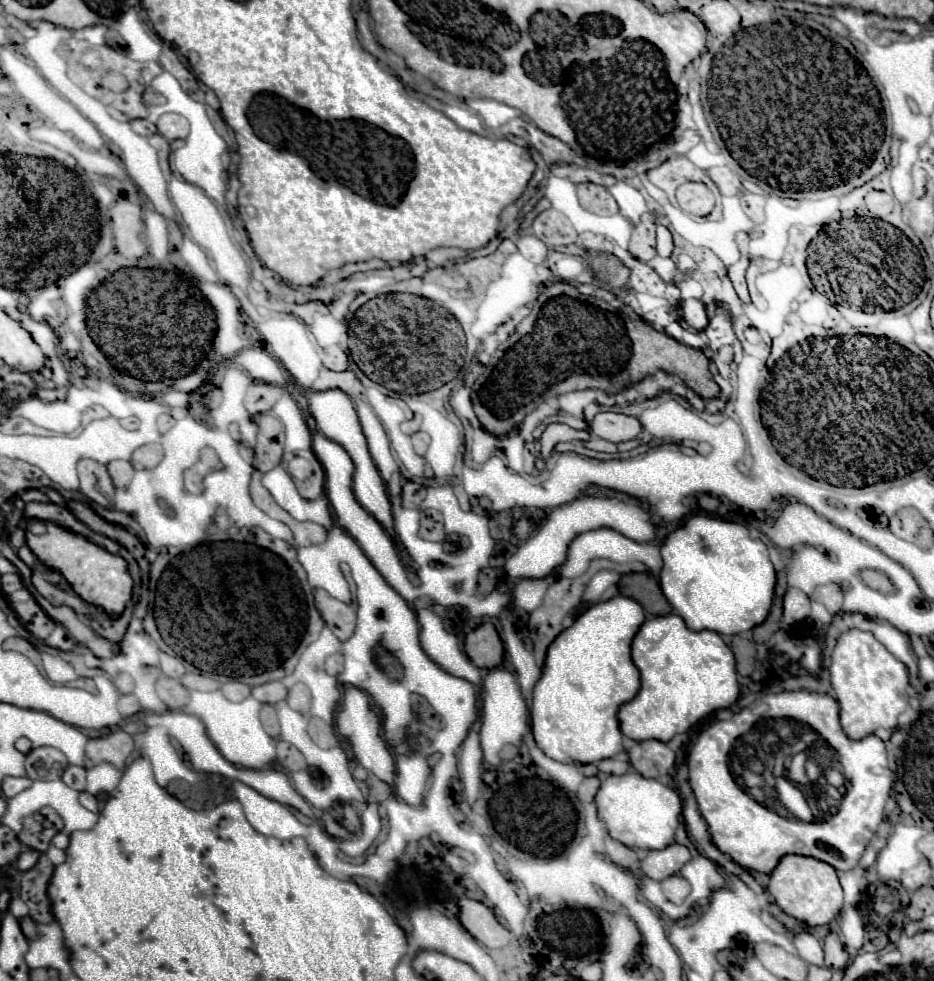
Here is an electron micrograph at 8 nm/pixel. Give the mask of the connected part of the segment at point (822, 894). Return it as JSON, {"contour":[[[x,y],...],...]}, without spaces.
{"contour":[[[795,854],[783,856],[775,866],[775,870],[771,872],[767,888],[775,898],[775,902],[787,914],[803,920],[809,928],[819,924],[829,924],[843,908],[843,888],[839,884],[835,868],[811,856],[795,856]]]}

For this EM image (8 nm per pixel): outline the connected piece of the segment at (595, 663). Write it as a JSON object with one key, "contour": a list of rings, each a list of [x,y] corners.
{"contour":[[[615,596],[607,602],[589,606],[571,628],[563,630],[547,650],[541,680],[533,690],[533,736],[547,756],[559,762],[599,762],[623,752],[623,734],[619,730],[619,706],[629,702],[639,690],[639,670],[631,662],[631,642],[643,624],[645,614],[639,602],[627,596]]]}

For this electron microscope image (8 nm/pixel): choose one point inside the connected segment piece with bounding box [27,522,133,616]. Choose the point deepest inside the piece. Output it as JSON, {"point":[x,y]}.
{"point":[101,578]}

